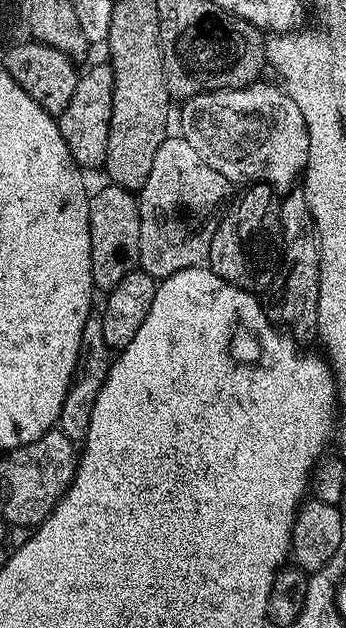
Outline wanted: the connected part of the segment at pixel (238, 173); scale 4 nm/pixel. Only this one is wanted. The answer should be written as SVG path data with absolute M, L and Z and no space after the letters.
M257 82L248 85L247 88L225 88L219 92L200 92L196 96L187 97L183 101L184 109L180 112L180 128L183 138L186 142L190 142L190 146L194 146L194 150L198 150L202 154L204 161L210 166L214 166L214 170L218 170L218 174L222 174L229 182L237 182L236 180L244 180L243 182L259 182L262 184L271 184L273 189L288 190L293 187L292 184L301 179L304 167L308 165L308 131L306 130L306 122L302 118L302 110L298 110L298 106L284 91L283 87L277 86L275 83L264 84L265 82Z

